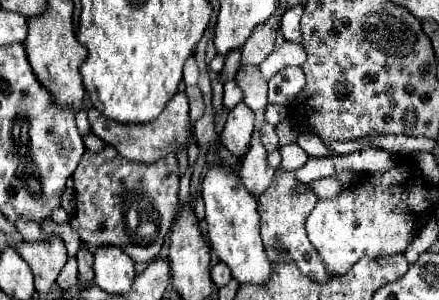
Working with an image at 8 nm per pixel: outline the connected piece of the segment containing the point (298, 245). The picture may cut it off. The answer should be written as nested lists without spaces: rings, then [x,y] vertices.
[[[277,170],[275,172],[275,184],[271,188],[267,188],[267,192],[263,192],[263,196],[259,196],[259,214],[261,214],[261,238],[267,250],[267,256],[271,262],[279,260],[279,252],[285,252],[303,274],[307,274],[311,280],[317,282],[327,282],[333,276],[327,276],[327,270],[323,268],[323,262],[319,260],[319,254],[315,252],[315,248],[311,246],[307,232],[305,232],[305,220],[311,214],[311,210],[317,204],[317,196],[313,192],[291,192],[291,188],[297,184],[295,176],[291,176],[291,172],[287,170]]]

